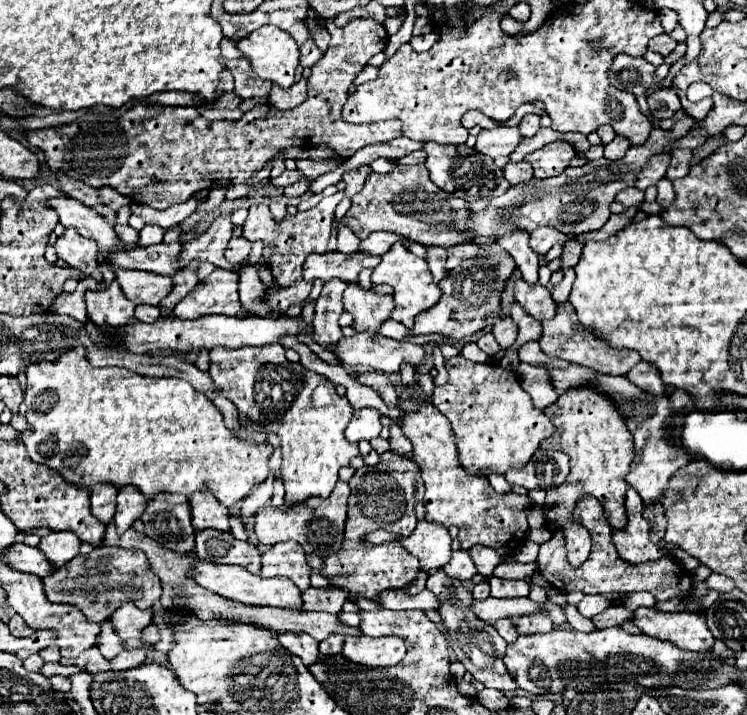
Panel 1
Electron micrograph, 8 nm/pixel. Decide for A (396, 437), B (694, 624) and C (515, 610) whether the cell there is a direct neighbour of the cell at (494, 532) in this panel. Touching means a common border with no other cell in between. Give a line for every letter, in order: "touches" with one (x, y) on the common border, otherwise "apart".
A: touches (410, 443)
B: apart
C: apart

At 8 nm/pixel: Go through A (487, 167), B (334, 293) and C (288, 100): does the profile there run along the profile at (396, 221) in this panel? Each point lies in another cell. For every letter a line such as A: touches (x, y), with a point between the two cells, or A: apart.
A: touches (429, 175)
B: apart
C: apart

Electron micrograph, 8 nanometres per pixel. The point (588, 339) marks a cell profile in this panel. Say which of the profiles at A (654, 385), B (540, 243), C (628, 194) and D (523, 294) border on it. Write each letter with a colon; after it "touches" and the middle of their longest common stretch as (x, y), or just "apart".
A: touches (632, 366)
B: apart
C: apart
D: touches (552, 316)

